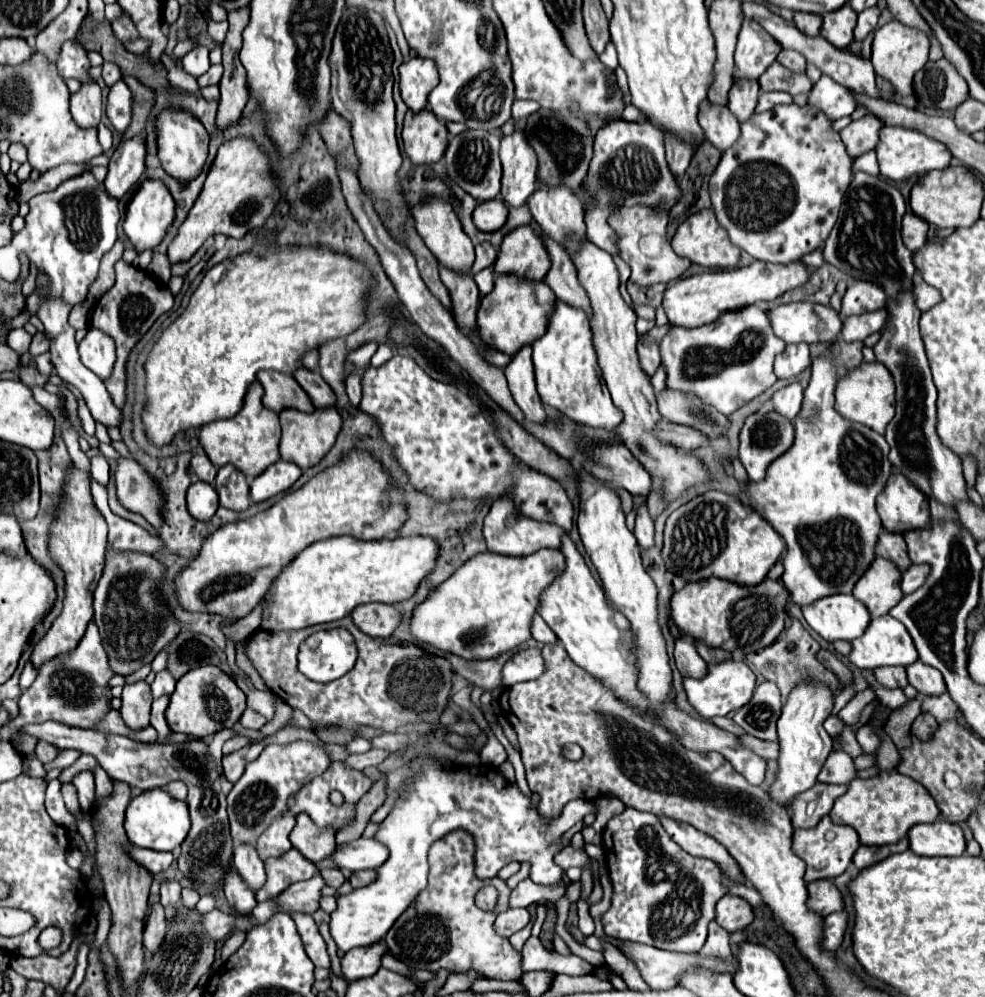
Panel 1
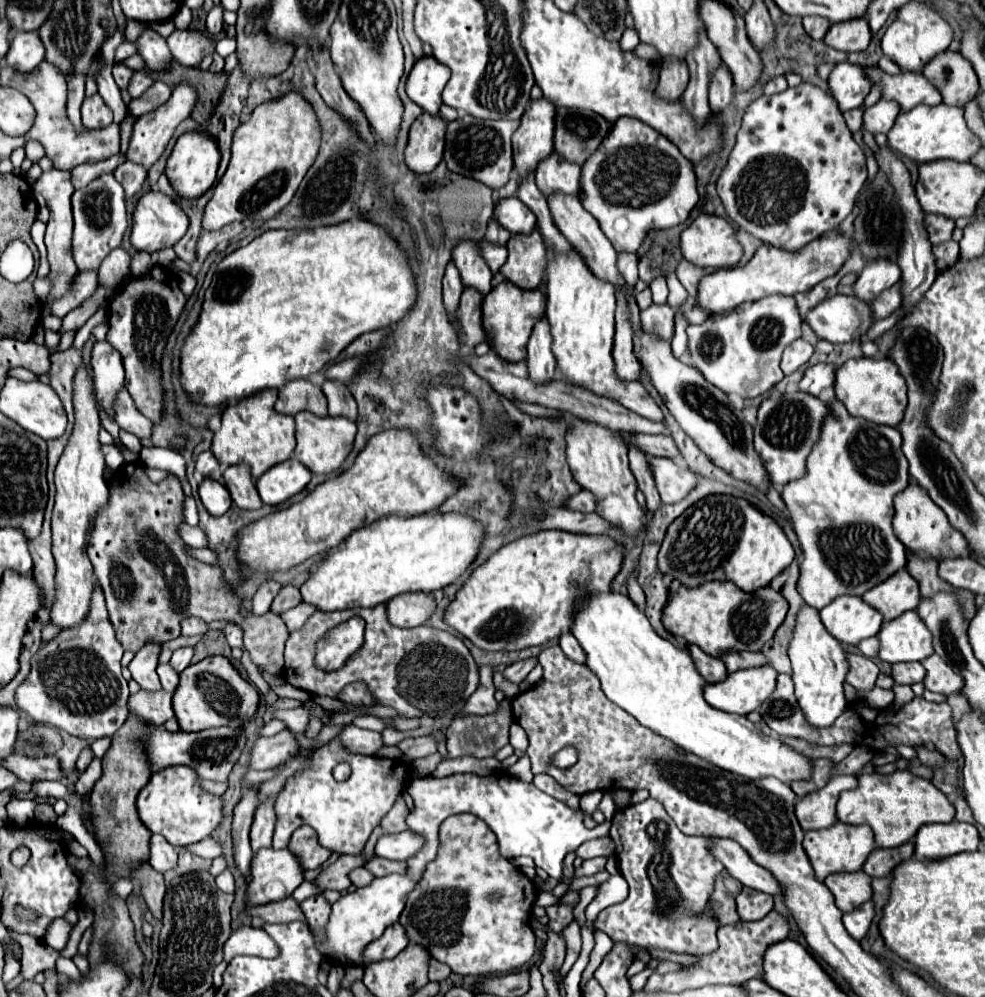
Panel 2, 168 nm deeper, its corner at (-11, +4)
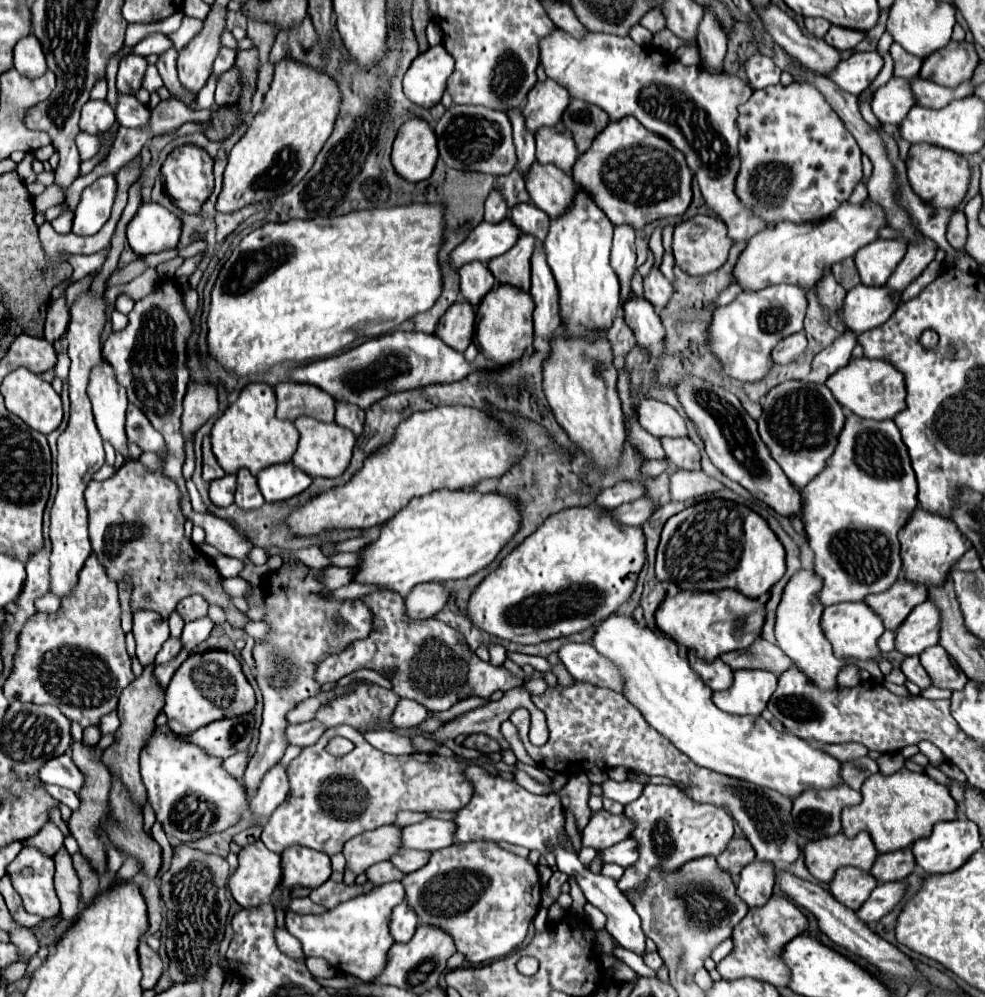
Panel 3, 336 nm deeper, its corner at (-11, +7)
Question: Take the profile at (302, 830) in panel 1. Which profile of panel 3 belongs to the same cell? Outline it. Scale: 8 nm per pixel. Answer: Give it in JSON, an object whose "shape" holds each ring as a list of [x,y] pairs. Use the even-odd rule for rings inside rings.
{"shape":[[[292,846],[282,852],[282,886],[316,888],[324,884],[330,874],[330,858],[318,850]]]}

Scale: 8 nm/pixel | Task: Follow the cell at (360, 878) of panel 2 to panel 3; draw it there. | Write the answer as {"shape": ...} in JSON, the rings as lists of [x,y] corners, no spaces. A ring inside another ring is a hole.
{"shape":[[[378,862],[366,870],[366,876],[372,884],[378,886],[378,884],[386,884],[392,880],[402,880],[404,874],[400,870],[396,870],[390,862]]]}

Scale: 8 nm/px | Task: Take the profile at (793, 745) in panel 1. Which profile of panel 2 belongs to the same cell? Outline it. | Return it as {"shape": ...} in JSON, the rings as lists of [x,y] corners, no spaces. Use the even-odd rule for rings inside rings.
{"shape":[[[802,605],[796,615],[796,625],[792,629],[792,639],[788,645],[788,657],[792,661],[792,679],[796,685],[796,699],[814,727],[828,727],[844,711],[848,701],[844,699],[844,679],[848,673],[848,661],[844,647],[830,637],[820,621],[818,609]]]}

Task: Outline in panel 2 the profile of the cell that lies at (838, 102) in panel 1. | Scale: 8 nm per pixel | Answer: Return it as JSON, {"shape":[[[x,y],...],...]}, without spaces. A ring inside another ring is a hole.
{"shape":[[[848,61],[838,63],[828,77],[828,87],[838,101],[840,111],[856,109],[862,105],[870,91],[870,77],[862,65],[852,65]]]}

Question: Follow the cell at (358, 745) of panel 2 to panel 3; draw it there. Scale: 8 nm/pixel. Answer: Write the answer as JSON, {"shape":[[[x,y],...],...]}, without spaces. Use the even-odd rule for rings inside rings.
{"shape":[[[370,730],[364,734],[366,742],[370,742],[374,748],[388,752],[388,754],[412,754],[412,742],[406,736],[398,736],[390,730]]]}

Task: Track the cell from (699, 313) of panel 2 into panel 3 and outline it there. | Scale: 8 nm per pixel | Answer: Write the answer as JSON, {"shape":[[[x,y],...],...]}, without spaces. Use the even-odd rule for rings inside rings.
{"shape":[[[730,284],[730,286],[716,298],[716,306],[724,306],[724,304],[728,304],[728,302],[734,300],[740,292],[742,292],[742,288],[740,288],[738,284]]]}

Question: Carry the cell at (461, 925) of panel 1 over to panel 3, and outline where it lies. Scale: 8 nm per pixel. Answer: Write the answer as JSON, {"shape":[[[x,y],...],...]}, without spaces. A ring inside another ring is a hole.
{"shape":[[[464,842],[436,850],[430,854],[428,864],[414,874],[406,874],[402,884],[406,888],[406,904],[410,904],[410,910],[418,916],[418,924],[446,930],[454,938],[456,952],[464,954],[468,964],[498,960],[520,948],[542,898],[536,866],[526,858],[502,850],[496,842]]]}

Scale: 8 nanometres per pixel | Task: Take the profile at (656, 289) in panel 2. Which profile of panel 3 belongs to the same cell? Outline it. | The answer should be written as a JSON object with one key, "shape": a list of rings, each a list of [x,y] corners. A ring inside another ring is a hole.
{"shape":[[[658,227],[652,233],[649,240],[650,250],[654,254],[654,258],[656,258],[656,262],[654,262],[654,268],[658,268],[660,266],[660,262],[662,262],[662,258],[664,258],[664,248],[662,244],[662,230],[663,228]]]}

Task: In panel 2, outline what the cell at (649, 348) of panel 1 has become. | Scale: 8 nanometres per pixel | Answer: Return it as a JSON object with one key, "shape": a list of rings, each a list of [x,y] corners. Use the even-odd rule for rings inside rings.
{"shape":[[[652,303],[648,309],[640,313],[640,319],[646,331],[656,333],[662,339],[670,339],[674,335],[674,309],[668,303]]]}

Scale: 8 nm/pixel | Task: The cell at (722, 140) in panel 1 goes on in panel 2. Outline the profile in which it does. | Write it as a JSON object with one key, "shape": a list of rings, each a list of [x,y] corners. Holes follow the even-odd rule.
{"shape":[[[720,63],[718,69],[714,71],[714,75],[710,77],[710,83],[708,83],[710,107],[716,113],[722,113],[728,107],[728,103],[732,101],[732,95],[734,95],[732,73],[730,73],[730,69],[724,63]]]}

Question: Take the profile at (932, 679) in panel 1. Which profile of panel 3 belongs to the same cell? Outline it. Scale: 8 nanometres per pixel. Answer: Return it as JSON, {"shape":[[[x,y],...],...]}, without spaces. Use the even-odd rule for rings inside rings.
{"shape":[[[932,646],[920,654],[920,662],[924,670],[928,672],[932,686],[944,688],[944,690],[962,690],[966,686],[968,678],[962,674],[962,670],[956,666],[956,662],[946,654],[942,646]]]}

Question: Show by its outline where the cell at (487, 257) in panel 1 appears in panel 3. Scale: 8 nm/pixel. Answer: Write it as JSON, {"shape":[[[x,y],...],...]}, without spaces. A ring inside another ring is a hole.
{"shape":[[[492,190],[490,198],[486,200],[484,220],[490,222],[490,224],[498,224],[498,222],[502,222],[502,218],[506,218],[506,216],[508,216],[508,206],[506,206],[504,198],[502,198],[496,190]]]}

